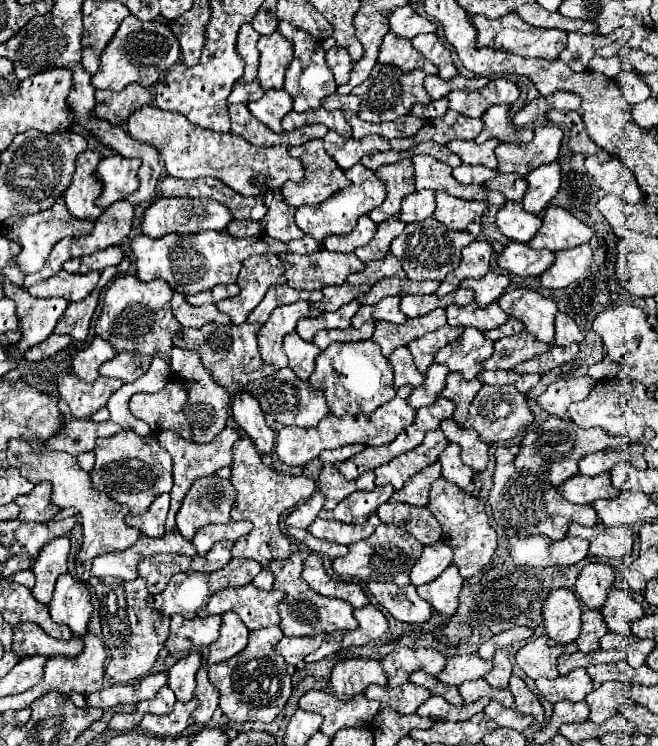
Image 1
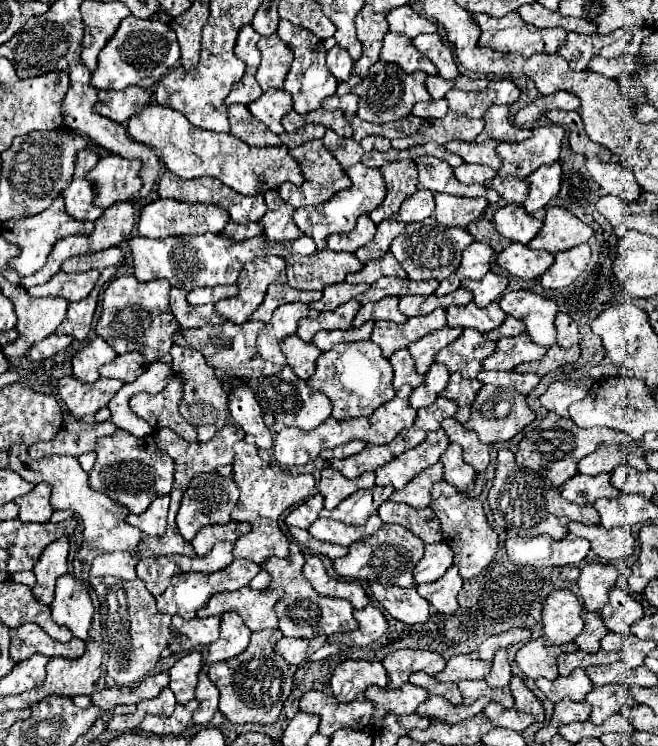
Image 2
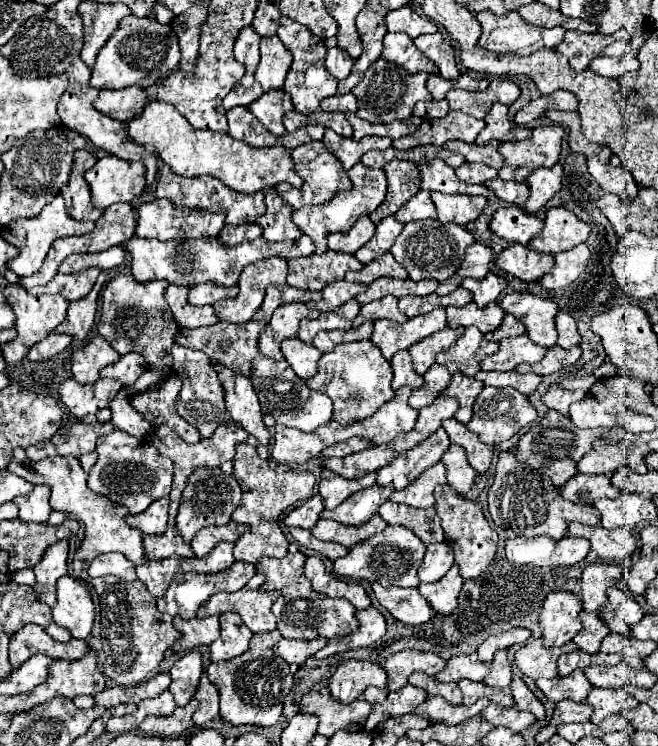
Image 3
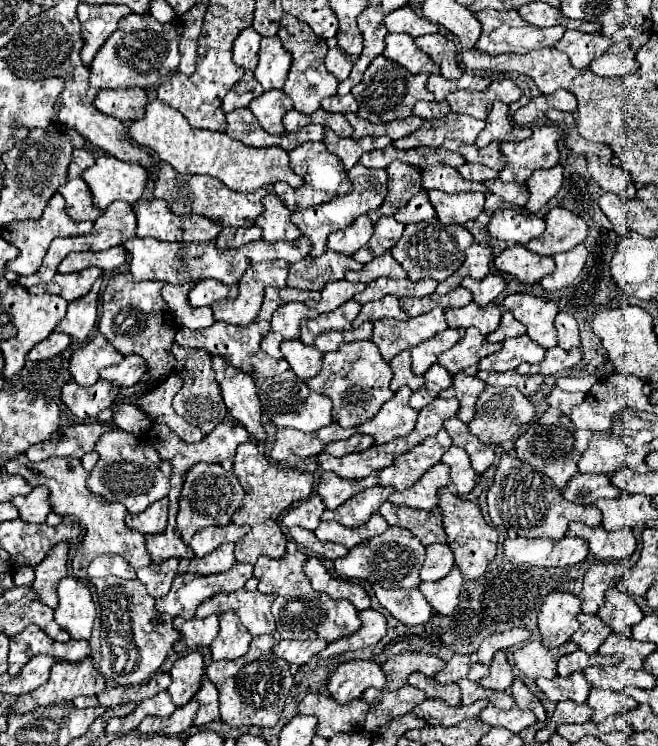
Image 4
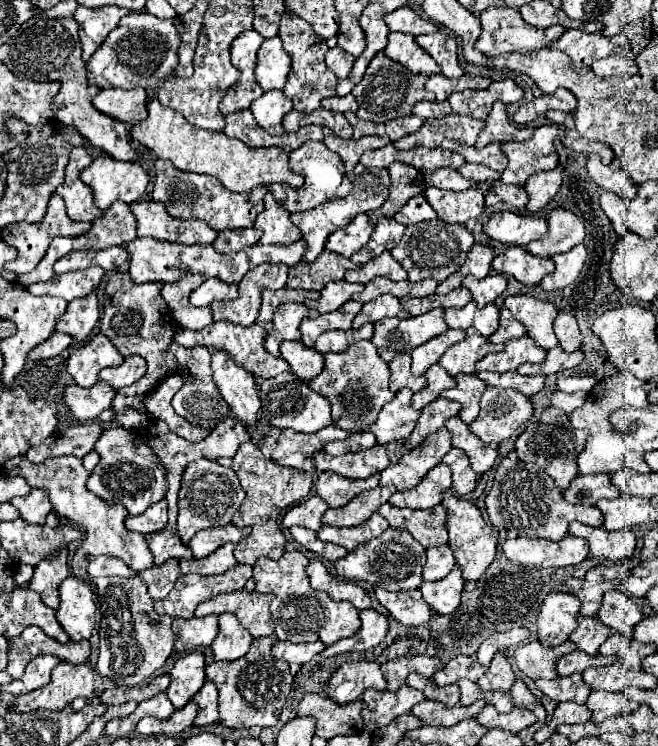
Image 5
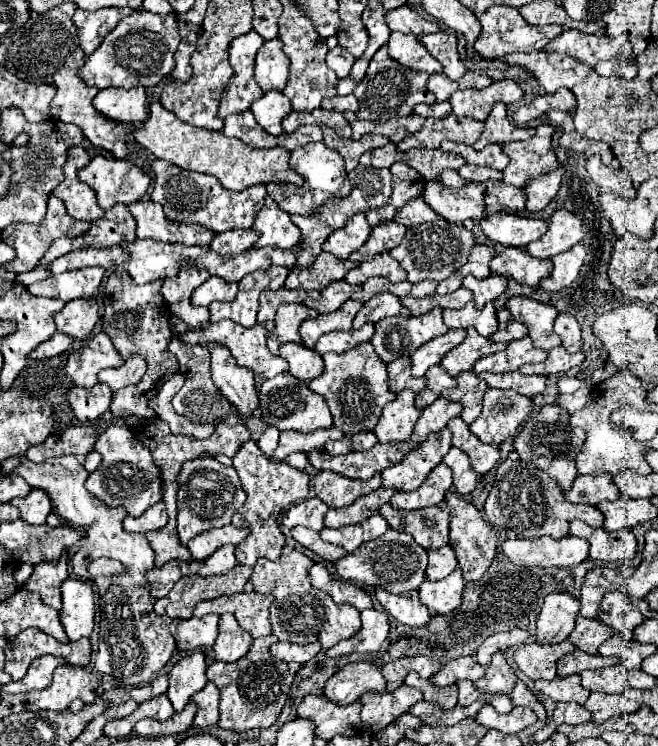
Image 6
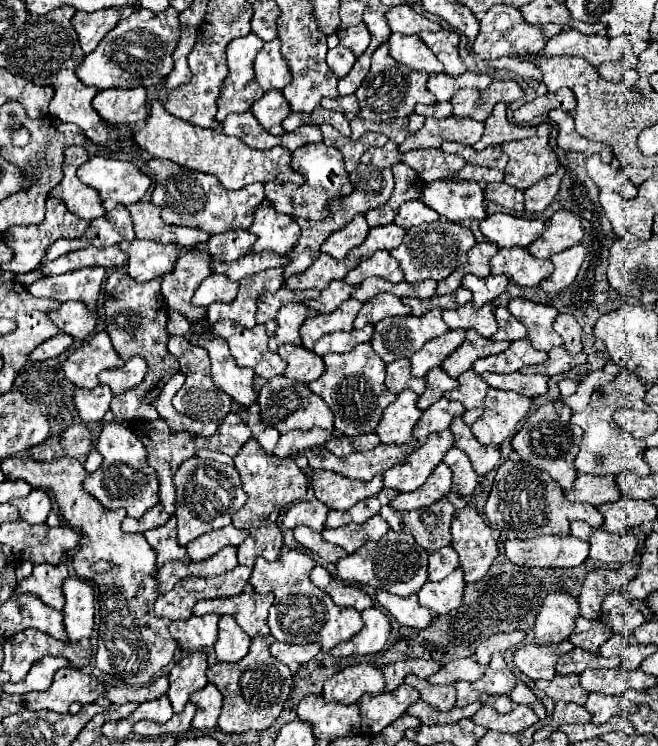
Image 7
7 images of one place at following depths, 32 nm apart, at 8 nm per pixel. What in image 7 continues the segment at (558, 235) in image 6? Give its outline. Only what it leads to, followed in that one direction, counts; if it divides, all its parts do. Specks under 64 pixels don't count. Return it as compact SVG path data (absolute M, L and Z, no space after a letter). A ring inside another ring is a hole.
M558 210L548 220L546 232L528 246L528 252L534 258L550 258L558 252L564 252L580 242L582 238L582 224L578 216L572 216L568 210Z

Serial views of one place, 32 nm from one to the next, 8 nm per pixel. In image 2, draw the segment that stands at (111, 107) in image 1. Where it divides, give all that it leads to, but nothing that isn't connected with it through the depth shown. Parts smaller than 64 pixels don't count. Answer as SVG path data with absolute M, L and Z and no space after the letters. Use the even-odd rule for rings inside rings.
M128 86L126 90L98 90L98 100L94 104L94 110L100 116L124 124L130 116L138 114L142 106L150 104L150 100L152 98L148 90L140 86Z

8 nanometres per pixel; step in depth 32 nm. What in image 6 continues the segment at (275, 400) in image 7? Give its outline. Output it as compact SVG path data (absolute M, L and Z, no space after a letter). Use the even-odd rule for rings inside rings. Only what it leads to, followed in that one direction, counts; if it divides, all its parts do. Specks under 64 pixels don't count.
M282 372L270 380L264 380L260 386L260 412L262 420L270 426L276 426L278 430L300 430L300 432L312 432L320 428L330 428L332 426L332 414L326 404L326 400L312 392L306 382L296 380L288 372Z

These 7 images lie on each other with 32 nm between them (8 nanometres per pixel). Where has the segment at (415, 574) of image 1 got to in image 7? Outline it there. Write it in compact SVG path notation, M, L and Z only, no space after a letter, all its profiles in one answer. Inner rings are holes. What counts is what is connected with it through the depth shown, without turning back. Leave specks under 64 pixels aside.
M444 546L436 552L430 552L428 558L428 580L442 580L458 566L458 554L452 546Z

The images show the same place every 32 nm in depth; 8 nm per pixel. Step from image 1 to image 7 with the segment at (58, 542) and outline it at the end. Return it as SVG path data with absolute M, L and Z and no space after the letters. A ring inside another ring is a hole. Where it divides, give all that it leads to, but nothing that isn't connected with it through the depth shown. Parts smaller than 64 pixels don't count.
M60 562L58 566L50 566L50 564L40 564L34 566L34 572L18 582L16 586L16 596L30 592L36 594L44 604L48 604L54 610L62 610L64 608L64 594L62 594L62 582L68 578L68 568L66 562Z

